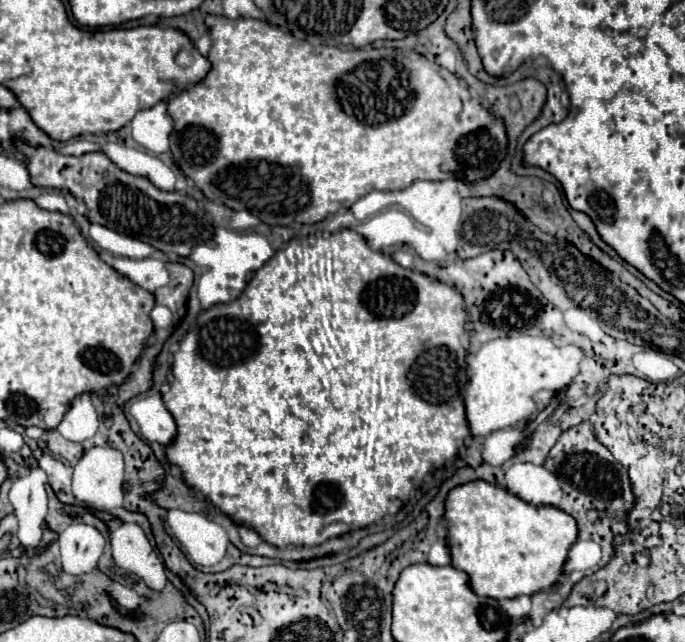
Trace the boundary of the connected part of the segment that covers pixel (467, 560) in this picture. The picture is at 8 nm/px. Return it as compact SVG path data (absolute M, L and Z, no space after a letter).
M472 480L472 482L466 482L462 486L456 486L448 492L446 496L446 512L444 512L444 522L448 524L448 532L446 532L446 540L448 540L448 548L450 548L450 556L452 556L452 566L466 572L468 574L468 584L472 588L472 592L476 592L478 596L488 596L488 598L494 598L494 600L500 600L500 598L516 598L516 596L532 596L540 590L546 590L550 588L552 584L556 584L558 576L562 574L562 566L566 562L566 554L568 550L572 548L574 540L578 538L578 528L576 528L576 520L572 520L572 516L568 516L566 512L554 508L554 506L532 506L524 500L520 500L518 496L512 496L506 488L500 488L500 486L494 486L494 484L488 484L484 480Z

